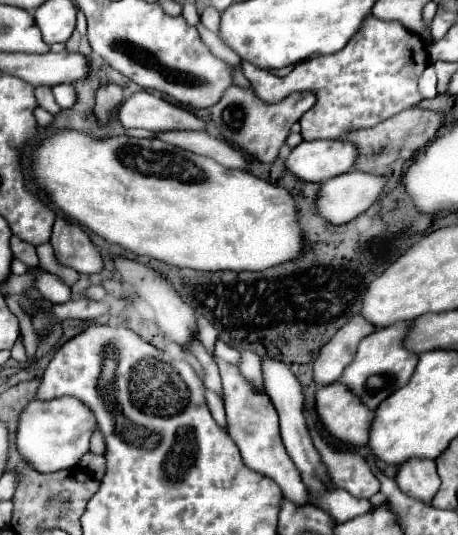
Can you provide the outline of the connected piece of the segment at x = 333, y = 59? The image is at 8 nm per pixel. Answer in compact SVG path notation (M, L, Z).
M374 16L366 18L362 28L340 52L304 60L284 78L268 74L250 62L242 62L244 76L264 102L278 102L290 92L310 90L316 94L314 108L300 118L304 140L340 138L348 130L376 126L390 116L416 106L422 100L418 78L426 66L428 56L424 42L416 34L406 32L402 24L382 22Z

